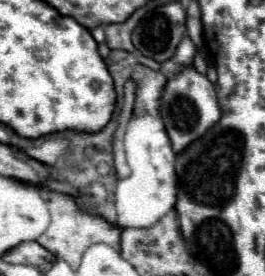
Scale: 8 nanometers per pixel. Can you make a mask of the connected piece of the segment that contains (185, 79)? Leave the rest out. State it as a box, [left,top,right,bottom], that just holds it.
[159,65,221,153]

